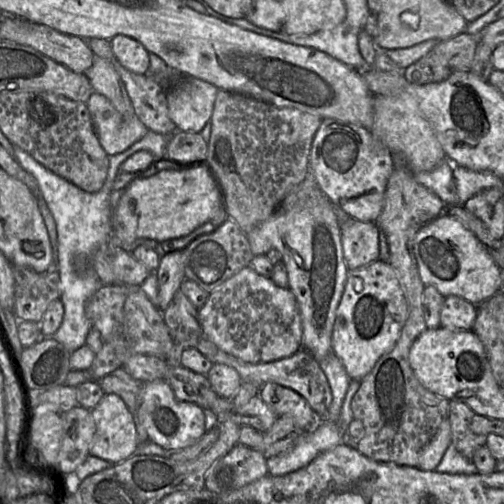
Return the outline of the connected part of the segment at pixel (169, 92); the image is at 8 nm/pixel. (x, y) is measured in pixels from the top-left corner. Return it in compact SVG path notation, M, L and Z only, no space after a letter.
M177 75L166 89L168 115L178 131L200 133L210 121L219 89L189 75Z

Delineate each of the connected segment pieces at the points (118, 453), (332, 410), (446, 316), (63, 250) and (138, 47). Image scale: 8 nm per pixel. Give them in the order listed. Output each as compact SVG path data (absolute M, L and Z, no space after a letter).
M105 394L91 414L95 433L90 455L115 465L136 453L140 443L135 421L120 396Z
M334 354L318 361L318 364L328 380L332 393L332 403L323 421L337 421L351 379L342 362Z
M459 296L444 298L440 311L440 327L452 331L472 331L477 306Z
M148 131L142 139L127 150L109 156L106 180L102 188L95 193L89 193L80 189L68 180L45 168L21 148L12 145L13 157L22 168L36 179L42 196L55 221L58 245L59 299L64 306L64 315L60 327L52 337L70 352L74 352L86 344L86 337L92 326L86 315L86 303L102 286L102 282L93 267L93 260L99 249L110 249L110 196L113 191L112 185L119 173L120 166L128 157L141 150L149 151L154 159L165 156L170 137Z
M117 35L110 42L115 57L124 68L140 75L148 74L149 52L140 42L125 35Z

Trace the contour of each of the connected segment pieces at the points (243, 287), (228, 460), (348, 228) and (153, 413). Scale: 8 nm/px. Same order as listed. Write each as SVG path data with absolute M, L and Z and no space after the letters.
M251 265L244 267L239 272L223 282L220 286L218 286L214 291L209 293L205 304L200 309L198 309L198 319L204 335L210 341L216 344L224 352L233 355L247 363L258 364L273 362L289 357L302 348L302 323L295 295L289 288L281 288L277 286L269 277L264 277L258 274Z
M237 443L206 473L204 488L221 494L241 488L267 474L265 456L258 450Z
M348 218L340 224L343 257L348 270L379 260L379 227L375 222Z
M165 379L144 382L138 418L149 440L169 451L179 451L195 444L206 432L202 407L179 400Z

